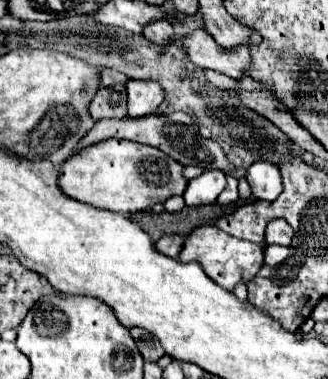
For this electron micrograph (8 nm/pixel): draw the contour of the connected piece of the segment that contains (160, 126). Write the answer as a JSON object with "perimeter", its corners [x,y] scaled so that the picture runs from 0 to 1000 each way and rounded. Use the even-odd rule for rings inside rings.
{"perimeter":[[[534,293],[515,303],[442,303],[442,309],[381,309],[381,314],[308,314],[290,325],[290,335],[241,372],[241,393],[320,372],[320,367],[393,367],[393,372],[418,372],[436,383],[460,383],[491,393],[497,404],[509,404],[521,420],[546,425],[552,435],[601,435],[619,446],[668,446],[680,456],[704,456],[723,441],[710,430],[698,430],[692,409],[680,404],[674,383],[662,383],[662,372],[649,367],[619,367],[607,356],[607,335],[588,319],[588,309],[576,309],[558,293]]]}

